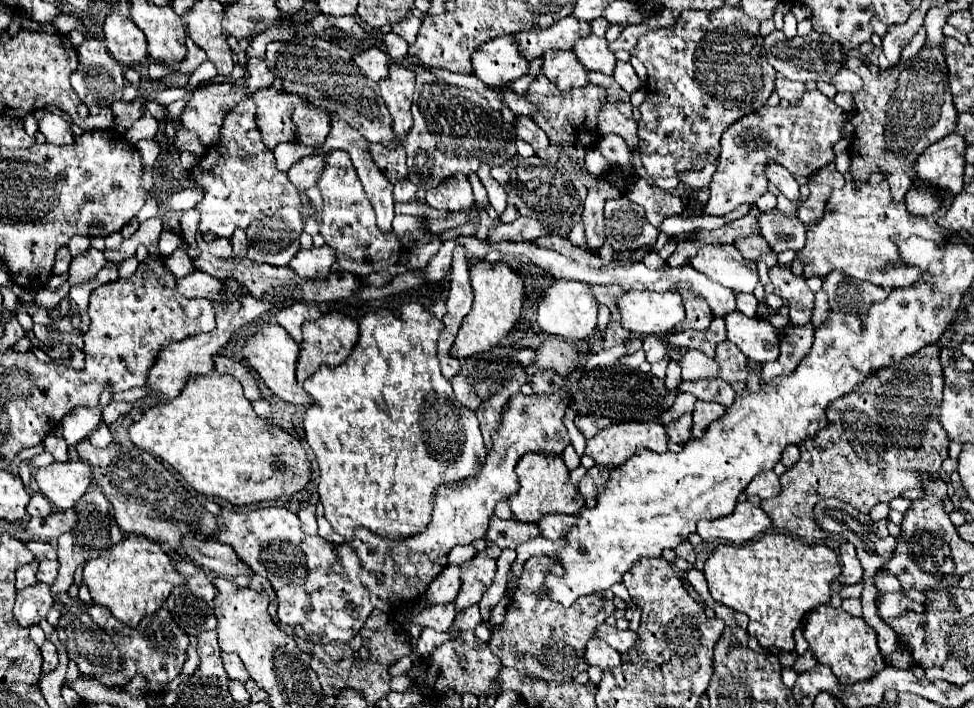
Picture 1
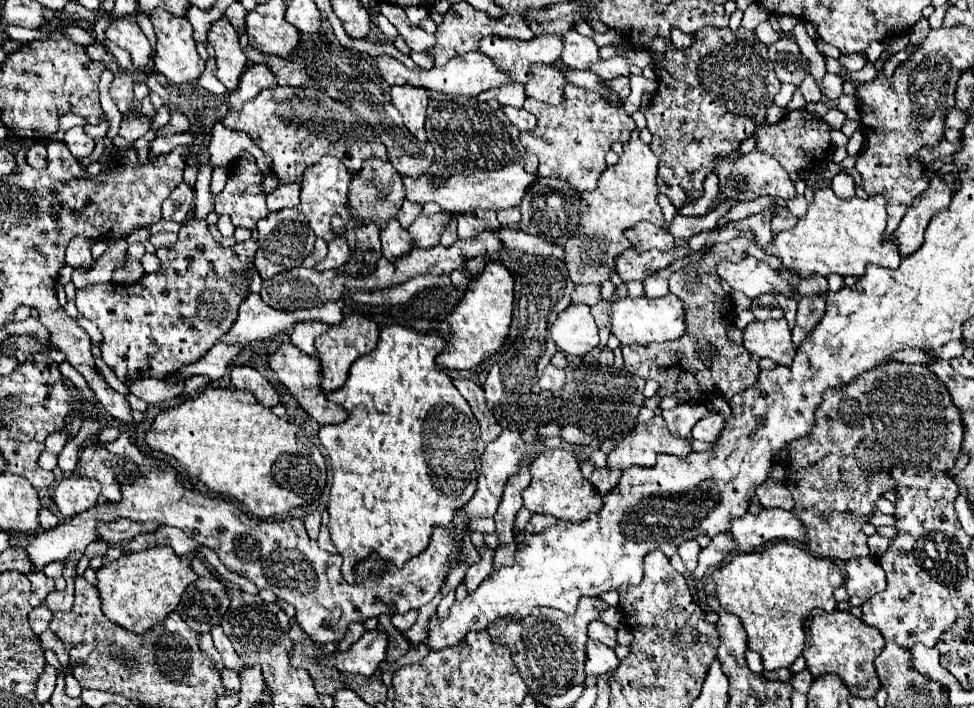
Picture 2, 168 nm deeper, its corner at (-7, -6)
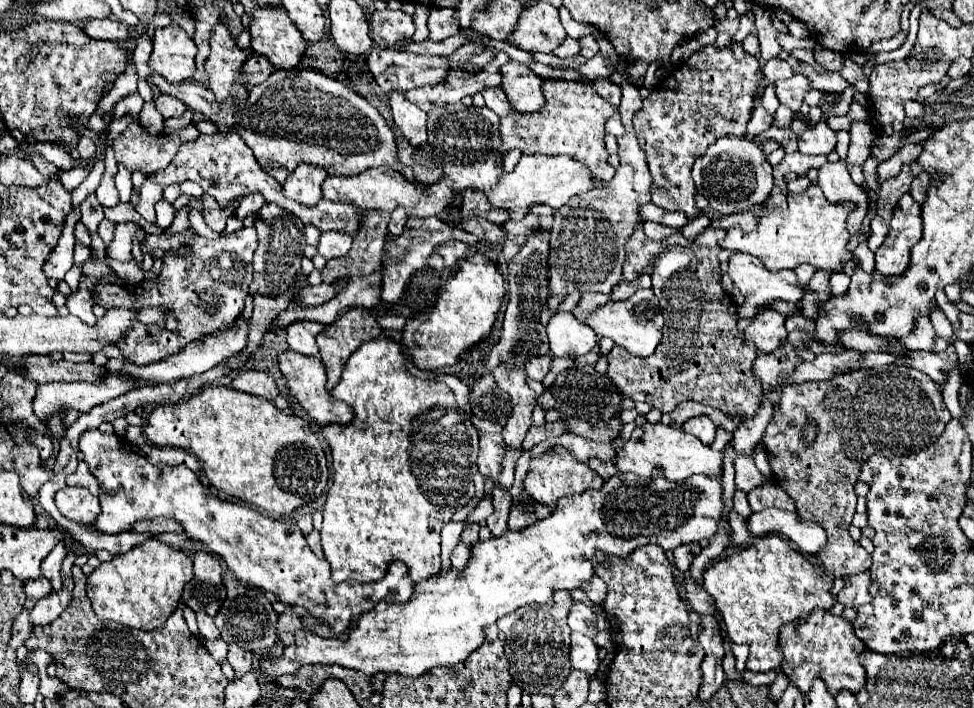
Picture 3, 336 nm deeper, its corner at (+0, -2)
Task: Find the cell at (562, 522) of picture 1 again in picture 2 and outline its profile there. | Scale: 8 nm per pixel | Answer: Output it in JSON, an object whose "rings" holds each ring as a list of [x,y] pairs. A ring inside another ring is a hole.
{"rings":[[[532,515],[530,523],[526,525],[526,533],[528,531],[530,533],[542,533],[542,531],[546,531],[548,527],[552,527],[556,523],[558,523],[558,519],[552,517],[552,515]]]}

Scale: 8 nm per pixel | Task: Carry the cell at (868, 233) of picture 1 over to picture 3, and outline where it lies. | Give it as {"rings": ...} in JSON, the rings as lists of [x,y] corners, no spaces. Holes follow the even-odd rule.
{"rings":[[[811,185],[801,195],[787,195],[787,209],[757,209],[759,219],[753,231],[743,231],[741,227],[729,227],[725,239],[719,241],[721,249],[735,253],[749,253],[757,257],[769,271],[795,269],[801,263],[811,263],[817,269],[843,271],[845,261],[853,261],[853,253],[845,249],[851,235],[845,229],[847,213],[851,205],[847,203],[829,203],[823,191],[817,185]]]}

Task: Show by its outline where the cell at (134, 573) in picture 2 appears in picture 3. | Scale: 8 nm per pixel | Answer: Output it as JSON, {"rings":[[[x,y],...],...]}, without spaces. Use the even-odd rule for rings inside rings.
{"rings":[[[157,539],[135,545],[131,551],[101,563],[87,579],[93,611],[103,621],[117,621],[135,629],[157,629],[177,609],[185,585],[191,581],[191,559]]]}

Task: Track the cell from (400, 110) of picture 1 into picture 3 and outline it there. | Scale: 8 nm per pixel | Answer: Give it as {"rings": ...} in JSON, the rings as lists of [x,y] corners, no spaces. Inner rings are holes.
{"rings":[[[403,91],[391,93],[391,111],[397,129],[403,137],[413,145],[419,147],[427,141],[427,113],[421,111],[417,105],[403,97]]]}

